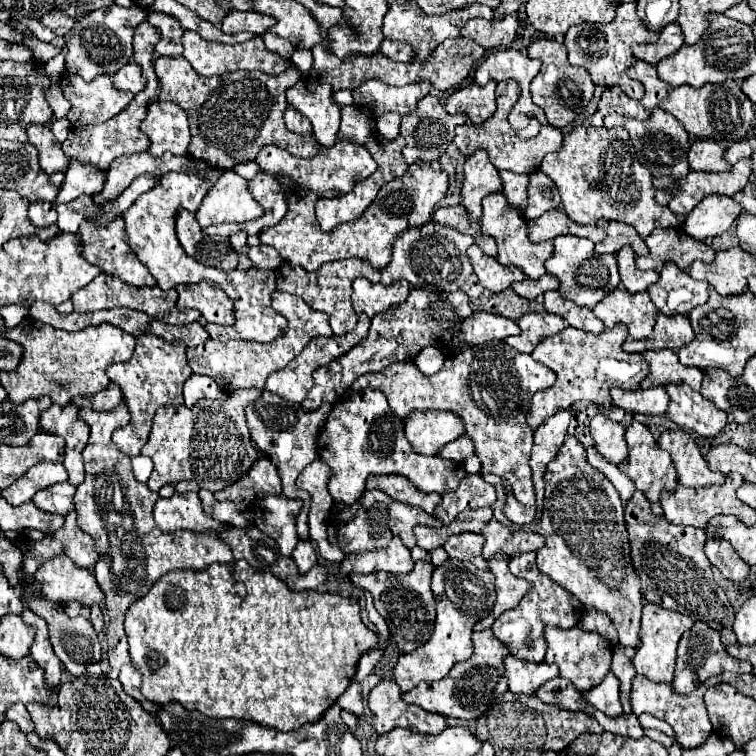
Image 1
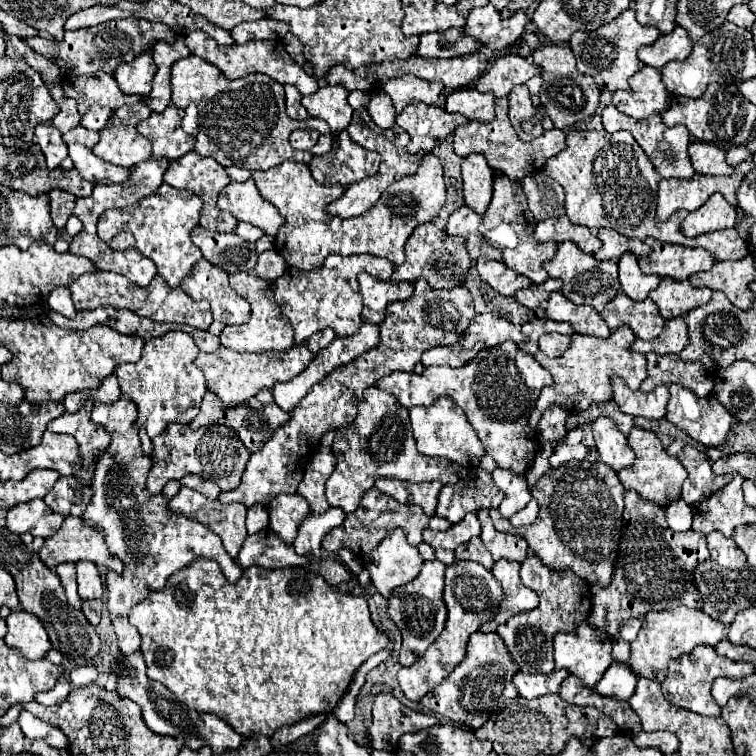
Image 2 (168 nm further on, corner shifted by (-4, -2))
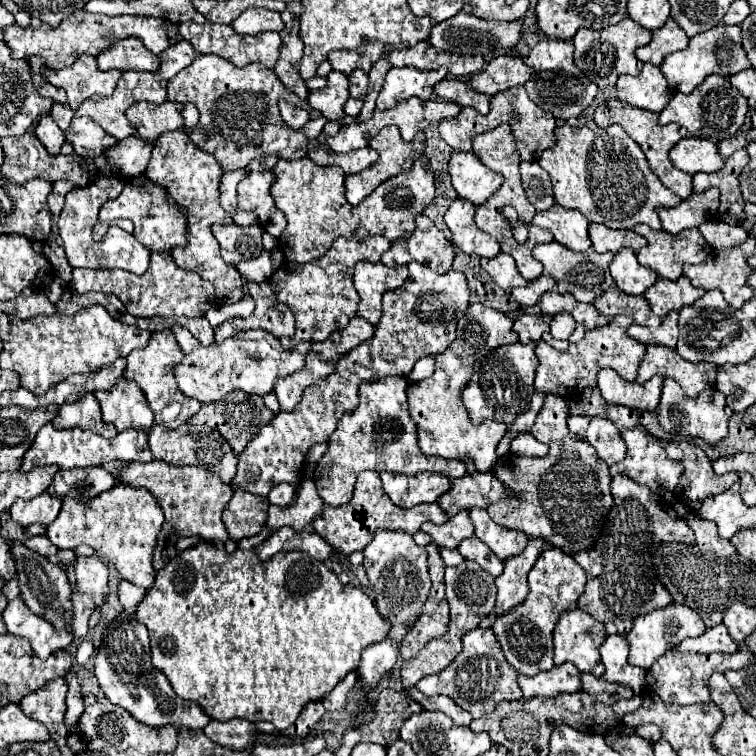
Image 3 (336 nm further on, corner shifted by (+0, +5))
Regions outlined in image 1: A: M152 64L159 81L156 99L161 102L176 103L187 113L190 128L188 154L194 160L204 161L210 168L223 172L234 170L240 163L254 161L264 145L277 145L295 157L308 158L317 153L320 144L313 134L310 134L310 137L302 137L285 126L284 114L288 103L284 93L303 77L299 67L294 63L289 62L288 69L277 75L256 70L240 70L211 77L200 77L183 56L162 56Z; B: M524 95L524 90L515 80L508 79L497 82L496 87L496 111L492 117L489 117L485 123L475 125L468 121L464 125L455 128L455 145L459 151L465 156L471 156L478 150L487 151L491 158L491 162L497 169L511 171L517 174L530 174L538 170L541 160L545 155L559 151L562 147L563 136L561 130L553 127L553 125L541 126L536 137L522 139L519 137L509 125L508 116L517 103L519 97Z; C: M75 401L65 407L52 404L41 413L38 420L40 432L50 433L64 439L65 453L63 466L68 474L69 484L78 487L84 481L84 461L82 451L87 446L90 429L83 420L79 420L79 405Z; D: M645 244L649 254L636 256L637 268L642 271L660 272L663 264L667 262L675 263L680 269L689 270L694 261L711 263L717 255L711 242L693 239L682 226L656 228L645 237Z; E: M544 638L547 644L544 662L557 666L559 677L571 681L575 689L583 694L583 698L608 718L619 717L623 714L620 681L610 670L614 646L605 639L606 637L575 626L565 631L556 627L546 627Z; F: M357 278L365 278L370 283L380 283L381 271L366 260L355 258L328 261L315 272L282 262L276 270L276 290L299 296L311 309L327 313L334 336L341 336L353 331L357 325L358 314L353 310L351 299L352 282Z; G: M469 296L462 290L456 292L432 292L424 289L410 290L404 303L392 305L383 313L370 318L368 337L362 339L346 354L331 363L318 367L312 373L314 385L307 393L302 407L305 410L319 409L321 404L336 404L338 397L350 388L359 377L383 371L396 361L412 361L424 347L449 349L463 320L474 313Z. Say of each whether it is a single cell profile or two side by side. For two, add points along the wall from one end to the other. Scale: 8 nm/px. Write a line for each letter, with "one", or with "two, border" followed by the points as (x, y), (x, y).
A: one
B: one
C: one
D: one
E: two, border (609, 669), (598, 683), (583, 694)
F: one
G: one

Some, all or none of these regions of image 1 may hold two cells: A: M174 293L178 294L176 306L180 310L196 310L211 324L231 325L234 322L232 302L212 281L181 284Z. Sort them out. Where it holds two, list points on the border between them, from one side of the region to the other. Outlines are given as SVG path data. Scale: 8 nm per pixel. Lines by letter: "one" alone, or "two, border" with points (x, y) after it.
A: one

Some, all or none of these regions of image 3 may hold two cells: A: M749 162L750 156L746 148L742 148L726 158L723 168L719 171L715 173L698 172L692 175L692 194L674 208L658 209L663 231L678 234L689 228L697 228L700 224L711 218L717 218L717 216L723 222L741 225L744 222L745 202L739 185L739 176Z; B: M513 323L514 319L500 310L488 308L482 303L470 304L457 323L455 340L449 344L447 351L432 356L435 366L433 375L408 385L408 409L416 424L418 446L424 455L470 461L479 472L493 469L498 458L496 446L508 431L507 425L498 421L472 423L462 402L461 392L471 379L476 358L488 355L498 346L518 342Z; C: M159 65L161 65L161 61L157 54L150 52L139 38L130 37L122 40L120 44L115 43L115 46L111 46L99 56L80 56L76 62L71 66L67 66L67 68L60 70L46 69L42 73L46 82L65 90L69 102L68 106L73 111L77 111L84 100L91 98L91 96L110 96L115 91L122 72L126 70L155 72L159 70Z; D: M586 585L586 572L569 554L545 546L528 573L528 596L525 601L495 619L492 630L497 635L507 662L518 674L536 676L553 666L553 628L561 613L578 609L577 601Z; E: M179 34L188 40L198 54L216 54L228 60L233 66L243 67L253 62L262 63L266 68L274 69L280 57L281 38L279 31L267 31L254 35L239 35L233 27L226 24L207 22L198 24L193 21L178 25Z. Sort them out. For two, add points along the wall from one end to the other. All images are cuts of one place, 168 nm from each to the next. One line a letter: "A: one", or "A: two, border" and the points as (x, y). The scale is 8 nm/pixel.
A: two, border (692, 193), (699, 193), (708, 187), (715, 186), (719, 191), (718, 216)
B: one
C: two, border (96, 57), (96, 64), (102, 70), (118, 69), (121, 72)
D: one
E: one

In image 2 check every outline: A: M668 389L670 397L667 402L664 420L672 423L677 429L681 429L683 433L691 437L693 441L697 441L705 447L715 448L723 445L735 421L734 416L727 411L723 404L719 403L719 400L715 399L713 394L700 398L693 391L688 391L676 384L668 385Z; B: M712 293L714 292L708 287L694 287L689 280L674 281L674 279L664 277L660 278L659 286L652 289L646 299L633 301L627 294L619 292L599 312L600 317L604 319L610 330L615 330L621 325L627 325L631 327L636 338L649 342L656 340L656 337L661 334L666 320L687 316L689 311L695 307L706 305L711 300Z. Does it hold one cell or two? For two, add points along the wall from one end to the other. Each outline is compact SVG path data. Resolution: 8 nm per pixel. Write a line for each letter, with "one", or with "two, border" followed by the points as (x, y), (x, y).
A: one
B: two, border (648, 295), (655, 304), (658, 313), (666, 319)

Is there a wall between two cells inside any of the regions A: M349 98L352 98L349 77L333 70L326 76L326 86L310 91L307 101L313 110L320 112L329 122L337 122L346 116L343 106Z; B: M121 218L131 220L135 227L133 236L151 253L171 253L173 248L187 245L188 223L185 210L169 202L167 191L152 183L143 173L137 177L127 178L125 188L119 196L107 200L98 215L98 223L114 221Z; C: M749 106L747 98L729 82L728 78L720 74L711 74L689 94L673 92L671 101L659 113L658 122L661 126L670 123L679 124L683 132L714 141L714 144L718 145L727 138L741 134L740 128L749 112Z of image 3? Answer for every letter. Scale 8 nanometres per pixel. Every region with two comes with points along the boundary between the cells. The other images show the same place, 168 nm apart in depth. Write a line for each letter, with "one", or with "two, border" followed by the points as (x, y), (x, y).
A: one
B: one
C: one

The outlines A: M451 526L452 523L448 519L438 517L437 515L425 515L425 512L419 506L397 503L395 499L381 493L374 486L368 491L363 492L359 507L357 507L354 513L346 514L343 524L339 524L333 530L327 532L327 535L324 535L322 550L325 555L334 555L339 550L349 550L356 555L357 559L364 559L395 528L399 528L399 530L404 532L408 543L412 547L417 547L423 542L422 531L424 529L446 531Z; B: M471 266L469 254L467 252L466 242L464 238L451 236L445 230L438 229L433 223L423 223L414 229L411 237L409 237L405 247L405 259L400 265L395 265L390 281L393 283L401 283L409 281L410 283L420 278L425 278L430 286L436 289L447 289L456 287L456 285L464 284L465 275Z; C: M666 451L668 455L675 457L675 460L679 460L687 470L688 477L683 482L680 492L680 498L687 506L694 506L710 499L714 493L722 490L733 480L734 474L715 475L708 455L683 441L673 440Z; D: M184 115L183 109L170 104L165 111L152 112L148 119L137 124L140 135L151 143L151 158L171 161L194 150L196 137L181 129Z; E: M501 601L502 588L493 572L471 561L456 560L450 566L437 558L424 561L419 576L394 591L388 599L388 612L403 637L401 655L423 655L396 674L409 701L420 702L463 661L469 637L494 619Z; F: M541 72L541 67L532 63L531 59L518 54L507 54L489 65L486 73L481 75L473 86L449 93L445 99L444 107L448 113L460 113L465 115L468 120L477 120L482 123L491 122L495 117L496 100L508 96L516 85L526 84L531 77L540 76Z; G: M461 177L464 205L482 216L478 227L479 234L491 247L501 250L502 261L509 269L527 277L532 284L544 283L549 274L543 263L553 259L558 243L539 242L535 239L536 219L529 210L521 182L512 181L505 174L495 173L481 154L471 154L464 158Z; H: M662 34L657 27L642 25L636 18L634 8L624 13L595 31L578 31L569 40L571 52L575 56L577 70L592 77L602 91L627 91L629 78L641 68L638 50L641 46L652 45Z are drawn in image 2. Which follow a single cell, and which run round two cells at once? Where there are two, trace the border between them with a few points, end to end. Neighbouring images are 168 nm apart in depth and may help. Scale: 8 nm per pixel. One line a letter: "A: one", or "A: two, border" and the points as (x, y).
A: one
B: one
C: one
D: one
E: two, border (446, 566), (442, 593), (443, 602), (447, 609), (446, 620), (437, 638), (423, 654)
F: two, border (471, 86), (481, 92), (489, 91), (496, 99)
G: two, border (495, 173), (491, 197), (482, 216)
H: one

